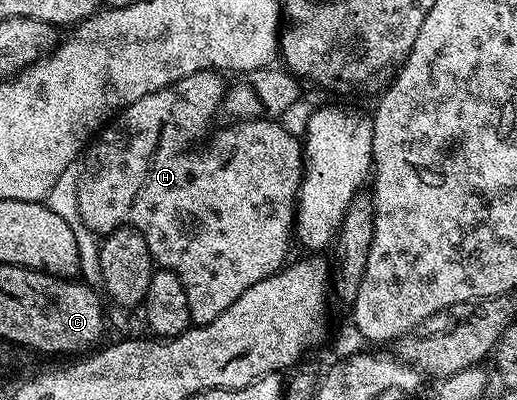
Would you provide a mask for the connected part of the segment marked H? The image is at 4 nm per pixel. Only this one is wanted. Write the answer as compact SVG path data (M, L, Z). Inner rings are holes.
M208 70L194 72L153 94L145 94L143 102L157 102L163 120L143 178L129 200L123 220L117 225L111 212L111 200L107 200L107 194L99 194L103 182L85 182L83 188L81 181L77 182L78 223L96 234L106 234L118 228L137 229L141 238L145 238L145 246L149 246L152 261L160 269L175 272L177 278L181 278L185 298L189 298L191 322L195 326L213 322L213 318L225 314L225 310L229 310L249 286L257 286L257 282L284 267L288 259L287 247L293 244L295 206L303 181L300 137L289 134L282 123L271 118L228 123L228 128L221 129L208 142L204 152L187 152L194 140L206 134L215 111L218 113L222 109L224 91L224 77L218 71Z

